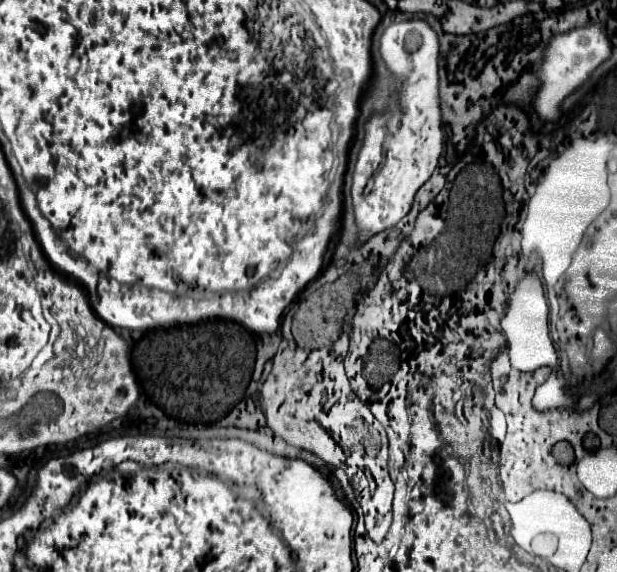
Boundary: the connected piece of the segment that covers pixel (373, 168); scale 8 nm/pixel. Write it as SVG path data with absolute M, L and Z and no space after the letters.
M423 18L393 22L381 36L381 56L387 62L387 68L397 78L403 78L403 92L401 92L403 120L399 122L399 126L389 126L389 116L379 114L379 116L371 116L371 120L365 126L367 134L365 134L365 142L363 142L363 148L359 152L359 160L353 172L353 188L351 188L361 242L367 240L371 234L393 228L403 216L407 216L413 206L413 198L417 190L431 178L431 174L437 168L437 160L440 159L444 147L442 114L440 100L437 97L439 46L441 42L439 42L437 32Z

